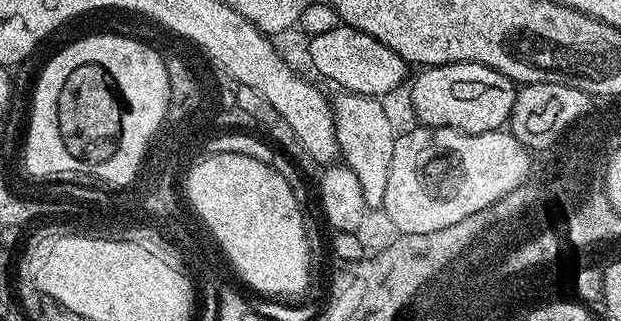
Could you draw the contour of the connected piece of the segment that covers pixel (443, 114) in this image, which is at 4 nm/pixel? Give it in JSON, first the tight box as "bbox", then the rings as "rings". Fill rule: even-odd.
{"bbox":[413,62,517,134],"rings":[[[475,62],[435,64],[420,69],[413,84],[413,112],[427,128],[454,128],[467,134],[504,129],[515,106],[517,88],[508,76]]]}

